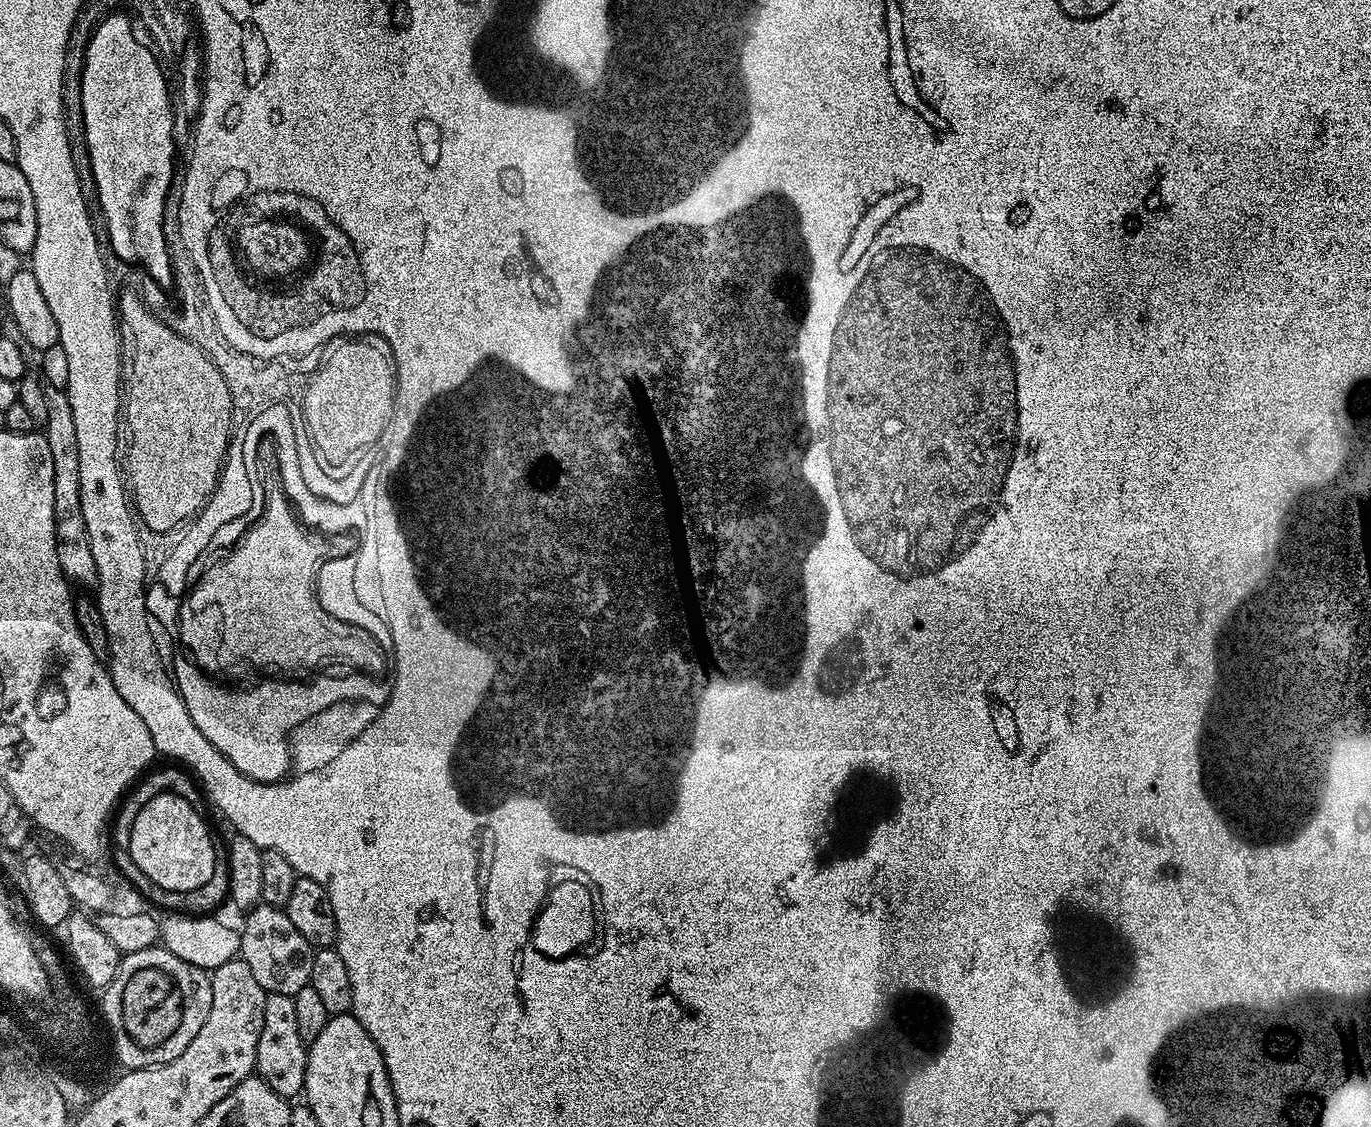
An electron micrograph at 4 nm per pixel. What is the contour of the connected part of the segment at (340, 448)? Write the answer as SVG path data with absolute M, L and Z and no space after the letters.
M380 336L344 338L333 343L327 352L328 357L321 362L316 373L311 373L308 387L302 393L302 414L306 422L310 422L312 437L321 442L332 440L336 447L335 463L343 466L362 446L378 442L388 429L398 404L398 369L392 359L391 346Z

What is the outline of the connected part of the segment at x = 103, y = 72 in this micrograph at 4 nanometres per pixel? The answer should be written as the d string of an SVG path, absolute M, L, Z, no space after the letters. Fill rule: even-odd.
M96 36L92 52L88 52L88 76L84 76L84 112L88 112L88 144L92 144L92 160L96 160L96 180L100 180L100 200L104 200L104 212L108 212L108 224L112 224L112 240L116 240L116 252L128 256L128 260L140 260L140 264L164 258L164 236L156 228L156 212L160 212L160 200L156 196L140 196L140 176L144 176L144 156L148 152L160 152L156 140L164 140L164 72L156 72L157 64L146 58L139 44L131 36Z

